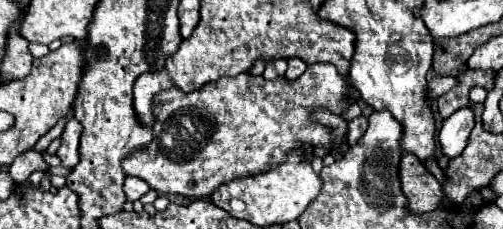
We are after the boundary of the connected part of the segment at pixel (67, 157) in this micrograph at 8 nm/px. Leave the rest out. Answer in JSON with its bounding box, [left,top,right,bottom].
[57,118,81,168]

